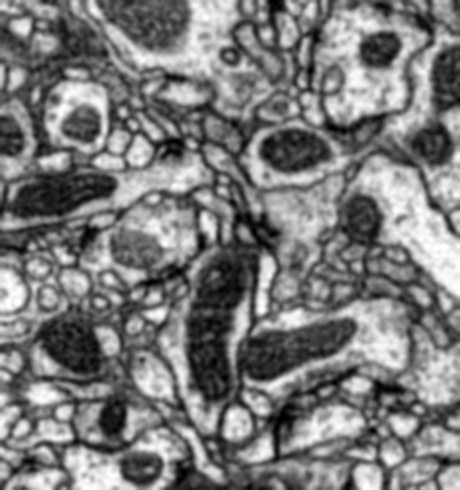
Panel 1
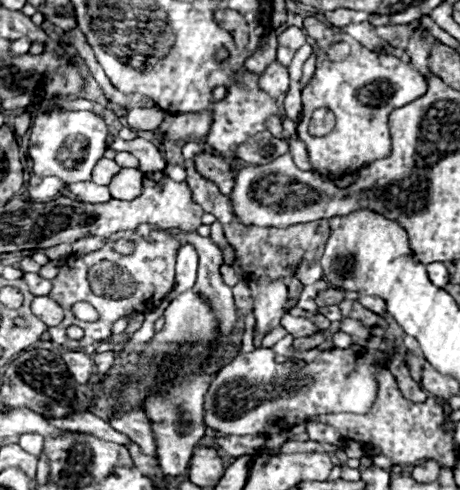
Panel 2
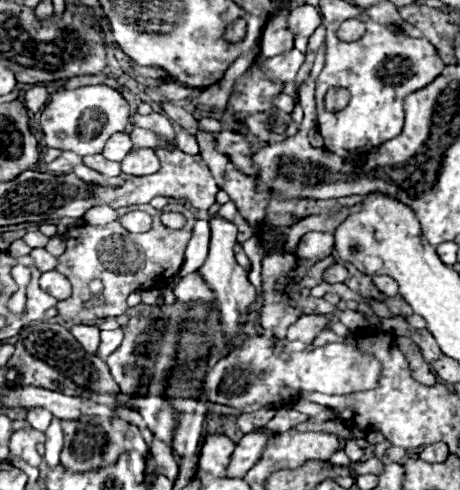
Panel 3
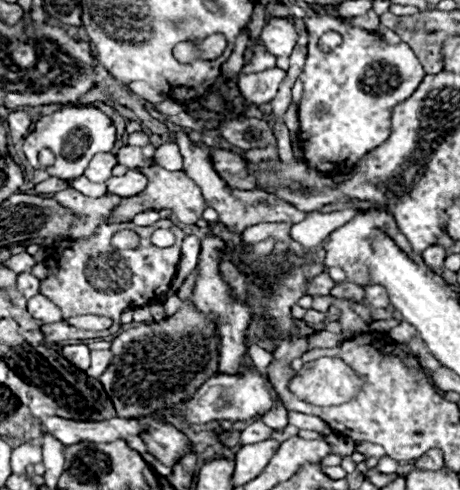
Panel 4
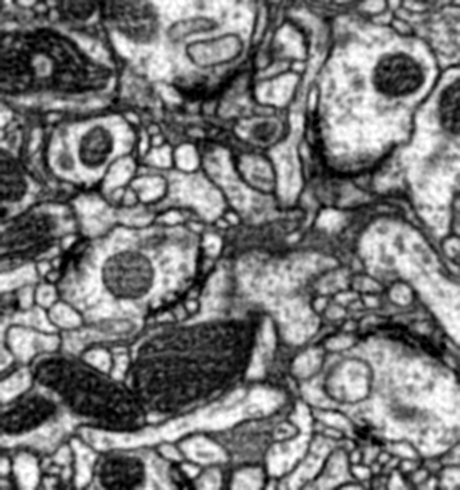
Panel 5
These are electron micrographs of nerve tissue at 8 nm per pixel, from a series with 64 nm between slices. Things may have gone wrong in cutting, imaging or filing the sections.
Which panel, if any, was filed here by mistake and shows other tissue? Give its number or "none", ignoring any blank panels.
none

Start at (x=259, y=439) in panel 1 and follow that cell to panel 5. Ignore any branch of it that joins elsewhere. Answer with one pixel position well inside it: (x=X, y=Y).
(x=282, y=457)

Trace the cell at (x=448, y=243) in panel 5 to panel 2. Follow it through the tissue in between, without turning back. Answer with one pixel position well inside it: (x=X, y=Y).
(x=436, y=270)

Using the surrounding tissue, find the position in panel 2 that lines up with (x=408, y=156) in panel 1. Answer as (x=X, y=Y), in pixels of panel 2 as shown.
(x=392, y=205)

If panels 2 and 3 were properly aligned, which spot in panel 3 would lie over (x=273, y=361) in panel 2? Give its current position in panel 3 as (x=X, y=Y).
(x=283, y=339)

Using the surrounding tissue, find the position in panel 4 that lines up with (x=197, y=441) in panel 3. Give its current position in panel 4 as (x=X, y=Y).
(x=193, y=458)

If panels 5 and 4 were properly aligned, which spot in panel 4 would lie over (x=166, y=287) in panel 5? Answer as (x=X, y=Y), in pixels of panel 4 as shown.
(x=144, y=284)

